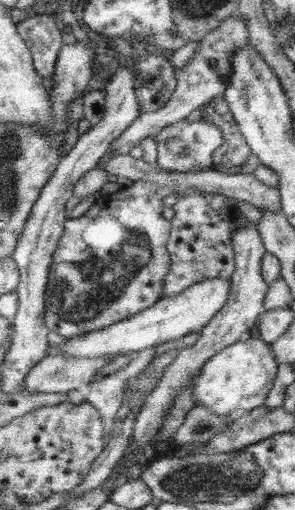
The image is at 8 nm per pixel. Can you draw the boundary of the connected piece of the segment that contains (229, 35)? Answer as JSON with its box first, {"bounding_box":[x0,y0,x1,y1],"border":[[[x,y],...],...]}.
{"bounding_box":[110,17,249,155],"border":[[[240,17],[226,19],[220,24],[220,27],[206,35],[201,42],[198,42],[196,53],[190,58],[190,62],[183,69],[176,71],[178,84],[170,101],[158,111],[143,111],[140,117],[110,145],[110,150],[114,152],[114,155],[130,153],[130,149],[138,147],[140,141],[144,141],[146,137],[154,138],[164,127],[186,119],[192,111],[200,109],[214,97],[224,94],[234,74],[232,62],[234,53],[238,53],[242,49],[248,49],[249,37],[248,25]]]}

